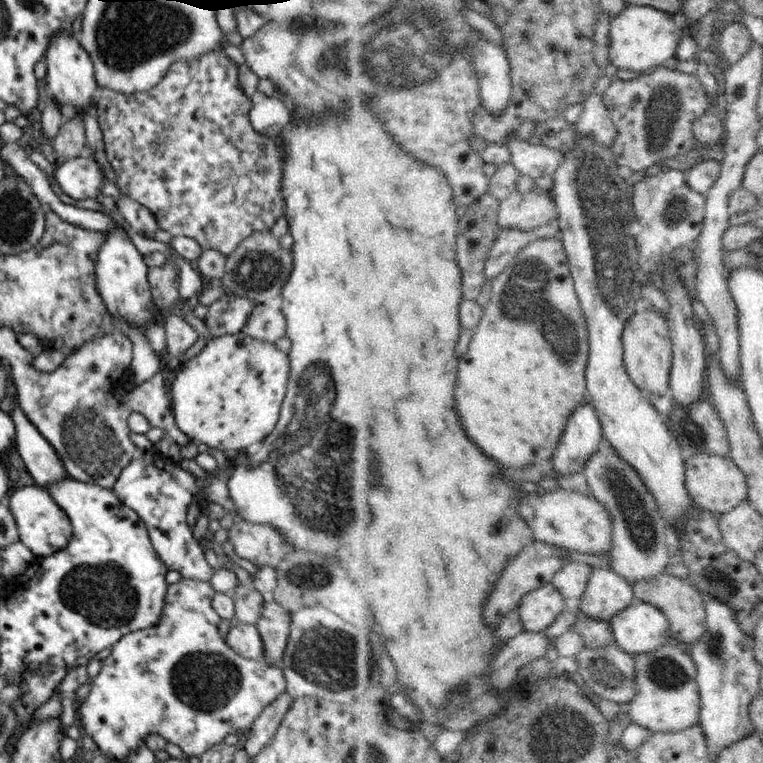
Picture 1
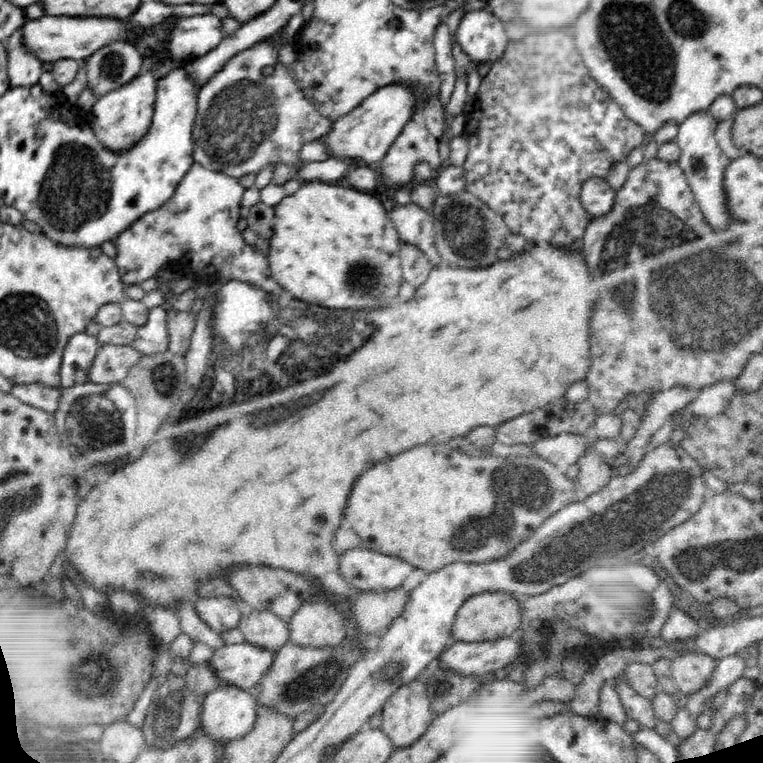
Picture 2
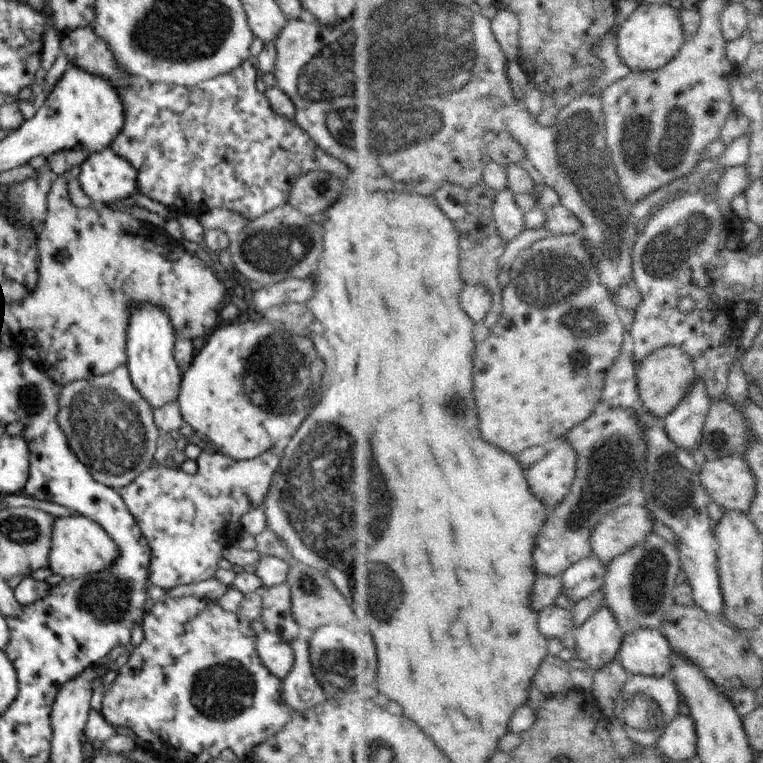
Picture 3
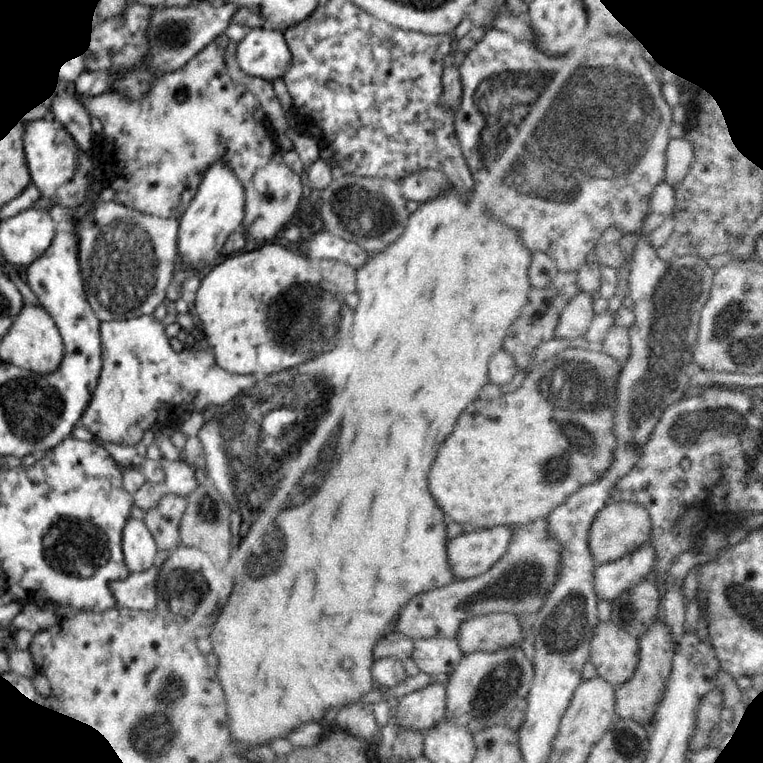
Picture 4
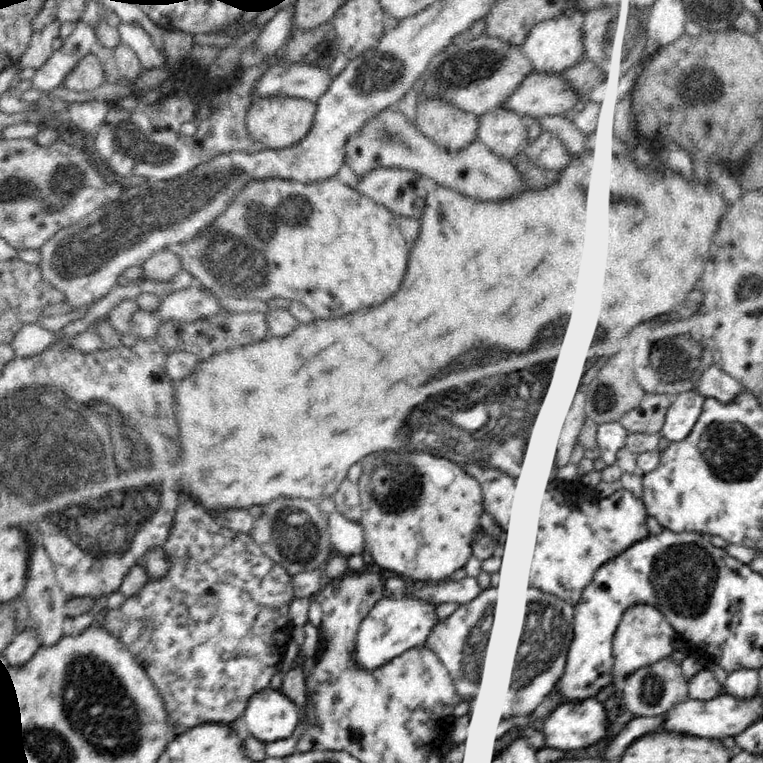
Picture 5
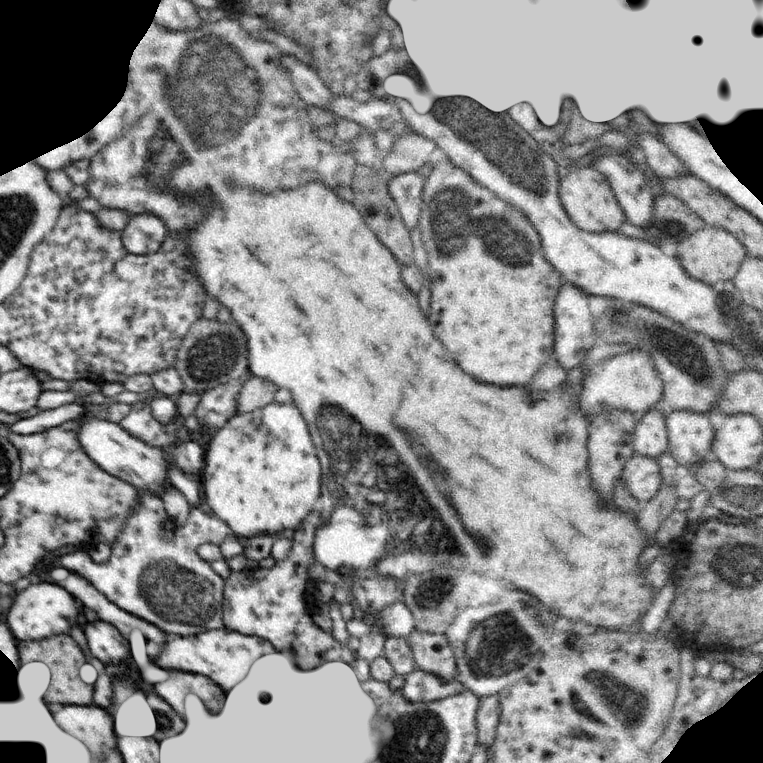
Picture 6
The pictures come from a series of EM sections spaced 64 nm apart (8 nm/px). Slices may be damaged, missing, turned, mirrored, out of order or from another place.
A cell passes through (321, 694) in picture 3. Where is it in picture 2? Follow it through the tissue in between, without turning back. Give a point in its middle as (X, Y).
(45, 398)

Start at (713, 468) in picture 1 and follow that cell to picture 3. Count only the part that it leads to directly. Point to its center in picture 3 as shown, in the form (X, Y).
(733, 485)

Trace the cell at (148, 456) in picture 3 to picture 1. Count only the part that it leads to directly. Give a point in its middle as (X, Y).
(79, 410)

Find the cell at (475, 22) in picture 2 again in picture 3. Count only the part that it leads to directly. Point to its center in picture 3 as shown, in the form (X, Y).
(106, 177)

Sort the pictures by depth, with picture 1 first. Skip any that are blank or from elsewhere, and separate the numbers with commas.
1, 6, 2, 5, 4, 3

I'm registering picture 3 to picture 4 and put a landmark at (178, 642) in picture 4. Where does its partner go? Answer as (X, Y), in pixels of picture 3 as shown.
(357, 711)

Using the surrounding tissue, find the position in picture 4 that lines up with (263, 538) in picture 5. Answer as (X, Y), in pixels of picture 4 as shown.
(381, 188)

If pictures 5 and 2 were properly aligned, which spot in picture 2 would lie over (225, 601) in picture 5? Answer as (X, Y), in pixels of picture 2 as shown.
(532, 162)

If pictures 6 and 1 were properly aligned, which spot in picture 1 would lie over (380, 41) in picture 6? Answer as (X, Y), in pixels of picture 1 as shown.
(579, 107)

